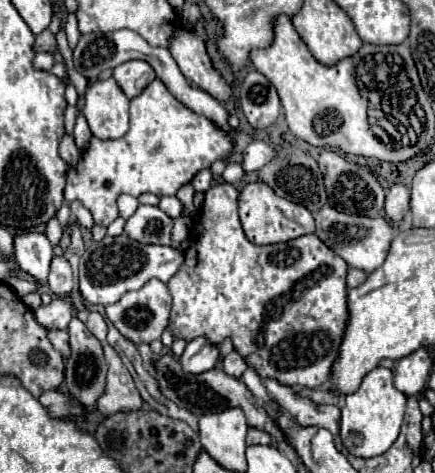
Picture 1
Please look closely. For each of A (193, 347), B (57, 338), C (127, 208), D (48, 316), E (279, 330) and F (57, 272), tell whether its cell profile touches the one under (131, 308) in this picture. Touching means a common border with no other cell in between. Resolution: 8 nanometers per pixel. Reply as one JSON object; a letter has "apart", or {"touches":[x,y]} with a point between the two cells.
{"A":"apart","B":"apart","C":"apart","D":"apart","E":{"touches":[171,304]},"F":"apart"}

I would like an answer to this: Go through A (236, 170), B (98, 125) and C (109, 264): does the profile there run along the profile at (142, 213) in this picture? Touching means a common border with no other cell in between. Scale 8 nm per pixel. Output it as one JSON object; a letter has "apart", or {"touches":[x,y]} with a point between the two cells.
{"A":"apart","B":"apart","C":{"touches":[144,243]}}

